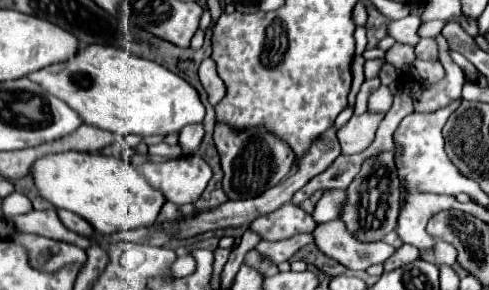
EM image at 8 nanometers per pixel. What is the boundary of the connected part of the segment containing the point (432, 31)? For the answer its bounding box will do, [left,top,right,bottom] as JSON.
[418,20,447,38]

